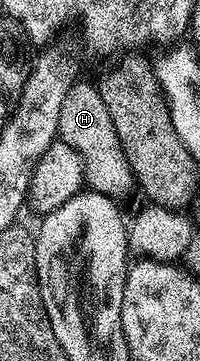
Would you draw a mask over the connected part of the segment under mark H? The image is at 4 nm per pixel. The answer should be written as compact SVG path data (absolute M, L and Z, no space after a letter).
M80 79L75 82L73 87L69 87L69 95L65 95L65 103L61 103L59 134L60 140L72 146L79 154L84 182L92 192L100 193L112 199L127 197L131 192L136 192L135 176L129 167L129 159L121 147L121 139L117 135L117 127L113 123L113 115L109 115L108 105L99 94L98 88L94 84L90 85L86 79Z

